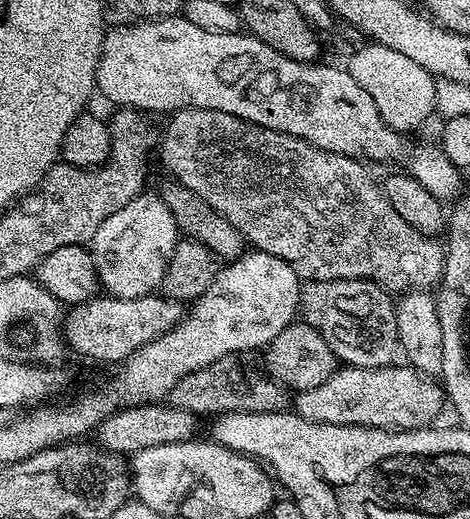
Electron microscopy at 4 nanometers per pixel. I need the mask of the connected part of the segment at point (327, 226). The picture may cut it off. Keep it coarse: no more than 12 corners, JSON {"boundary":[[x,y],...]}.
{"boundary":[[208,108],[163,164],[300,281],[442,281],[356,157]]}

